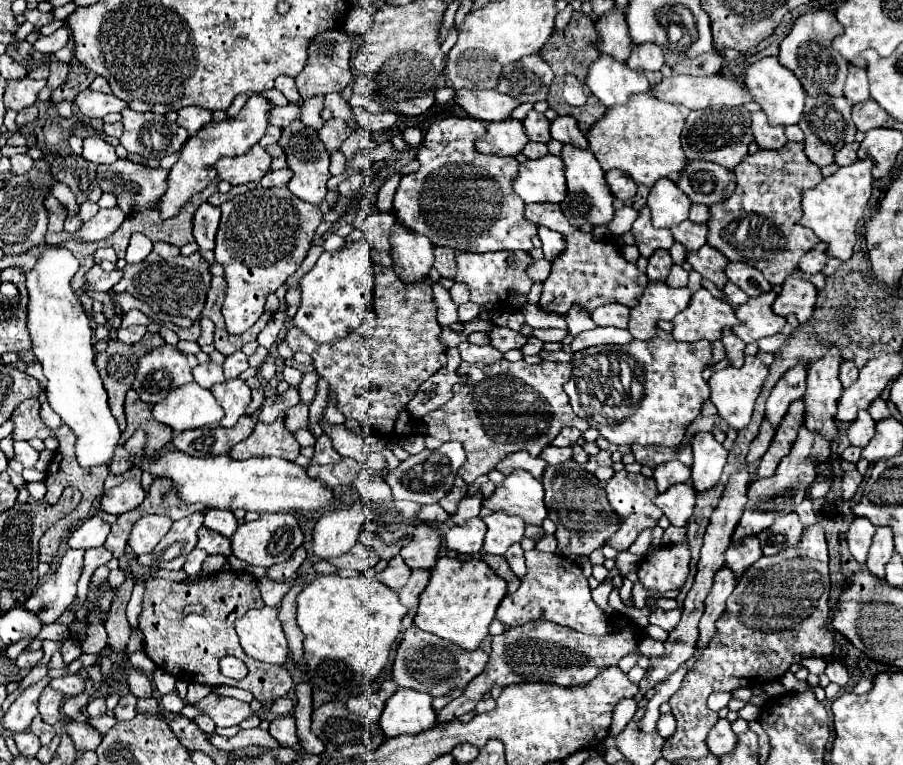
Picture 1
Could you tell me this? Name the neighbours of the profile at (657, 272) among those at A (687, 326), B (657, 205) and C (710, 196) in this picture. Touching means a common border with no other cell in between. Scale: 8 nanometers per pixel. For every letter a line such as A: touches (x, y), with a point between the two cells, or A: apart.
A: apart
B: apart
C: apart

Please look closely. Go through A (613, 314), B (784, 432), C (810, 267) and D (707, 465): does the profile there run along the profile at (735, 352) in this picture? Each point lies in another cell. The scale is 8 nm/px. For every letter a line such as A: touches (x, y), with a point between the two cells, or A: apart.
A: apart
B: apart
C: apart
D: apart

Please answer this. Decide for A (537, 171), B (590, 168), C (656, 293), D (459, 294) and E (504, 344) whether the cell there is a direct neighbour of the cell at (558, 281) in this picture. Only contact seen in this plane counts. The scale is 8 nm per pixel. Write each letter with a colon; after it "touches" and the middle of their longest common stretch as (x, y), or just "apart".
A: touches (543, 202)
B: touches (567, 217)
C: touches (640, 294)
D: apart
E: apart

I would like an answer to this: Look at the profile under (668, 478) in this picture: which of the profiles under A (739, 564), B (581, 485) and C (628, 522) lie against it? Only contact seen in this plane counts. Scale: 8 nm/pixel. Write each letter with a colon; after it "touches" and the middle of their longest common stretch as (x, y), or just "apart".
A: apart
B: apart
C: touches (655, 484)

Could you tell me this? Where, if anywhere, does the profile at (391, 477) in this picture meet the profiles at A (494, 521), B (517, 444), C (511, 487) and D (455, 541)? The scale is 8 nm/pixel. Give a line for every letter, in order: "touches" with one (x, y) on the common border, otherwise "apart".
A: apart
B: touches (463, 450)
C: apart
D: apart

